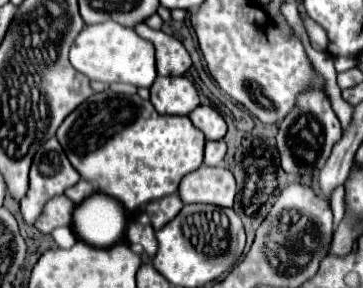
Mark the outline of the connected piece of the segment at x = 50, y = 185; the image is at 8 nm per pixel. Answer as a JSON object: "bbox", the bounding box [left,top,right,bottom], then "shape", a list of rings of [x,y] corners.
{"bbox":[20,138,80,224],"shape":[[[50,138],[34,156],[30,166],[30,184],[28,192],[20,202],[22,216],[28,224],[40,216],[42,206],[58,196],[64,194],[66,188],[74,186],[80,180],[80,174],[68,162],[62,146],[56,138]]]}

